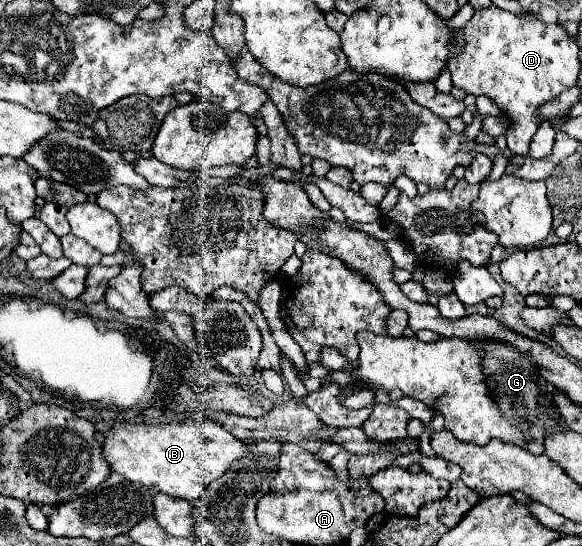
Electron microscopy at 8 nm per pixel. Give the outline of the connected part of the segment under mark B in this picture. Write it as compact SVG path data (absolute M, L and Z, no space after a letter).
M188 420L172 424L114 424L110 436L102 440L104 458L112 470L130 482L144 484L152 492L164 492L180 500L198 500L204 488L224 476L232 462L244 458L250 446L212 420Z

